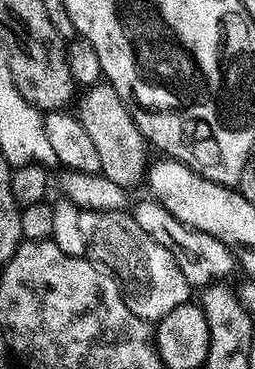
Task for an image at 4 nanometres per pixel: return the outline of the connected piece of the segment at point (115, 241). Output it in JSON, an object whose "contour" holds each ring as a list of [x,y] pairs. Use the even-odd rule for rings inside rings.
{"contour":[[[81,209],[78,221],[82,236],[88,242],[87,257],[120,285],[126,308],[130,308],[134,316],[155,324],[166,316],[166,312],[174,312],[178,304],[189,301],[190,287],[186,276],[182,276],[182,268],[178,268],[176,257],[166,252],[158,240],[146,236],[131,213]]]}

